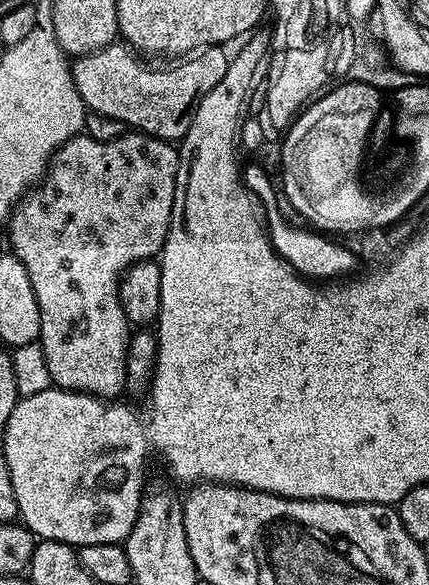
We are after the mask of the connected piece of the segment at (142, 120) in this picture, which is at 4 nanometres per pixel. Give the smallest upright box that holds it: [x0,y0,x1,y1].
[71,44,229,144]

